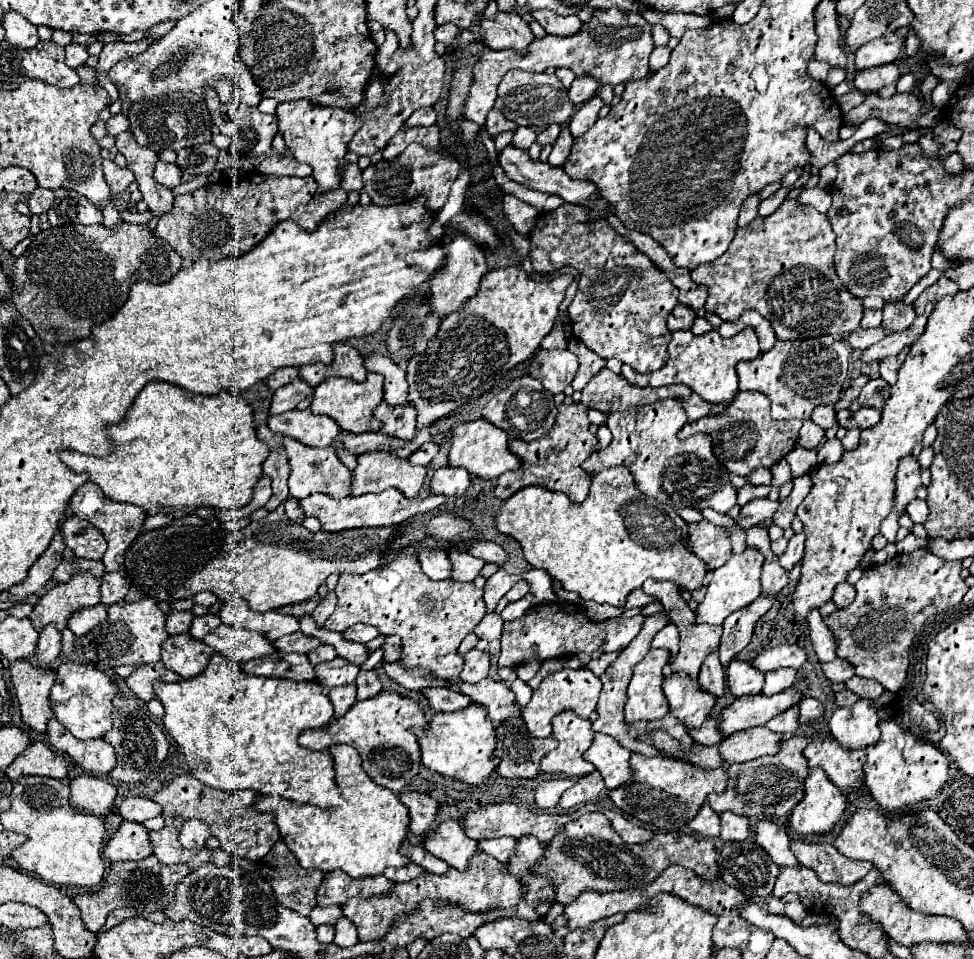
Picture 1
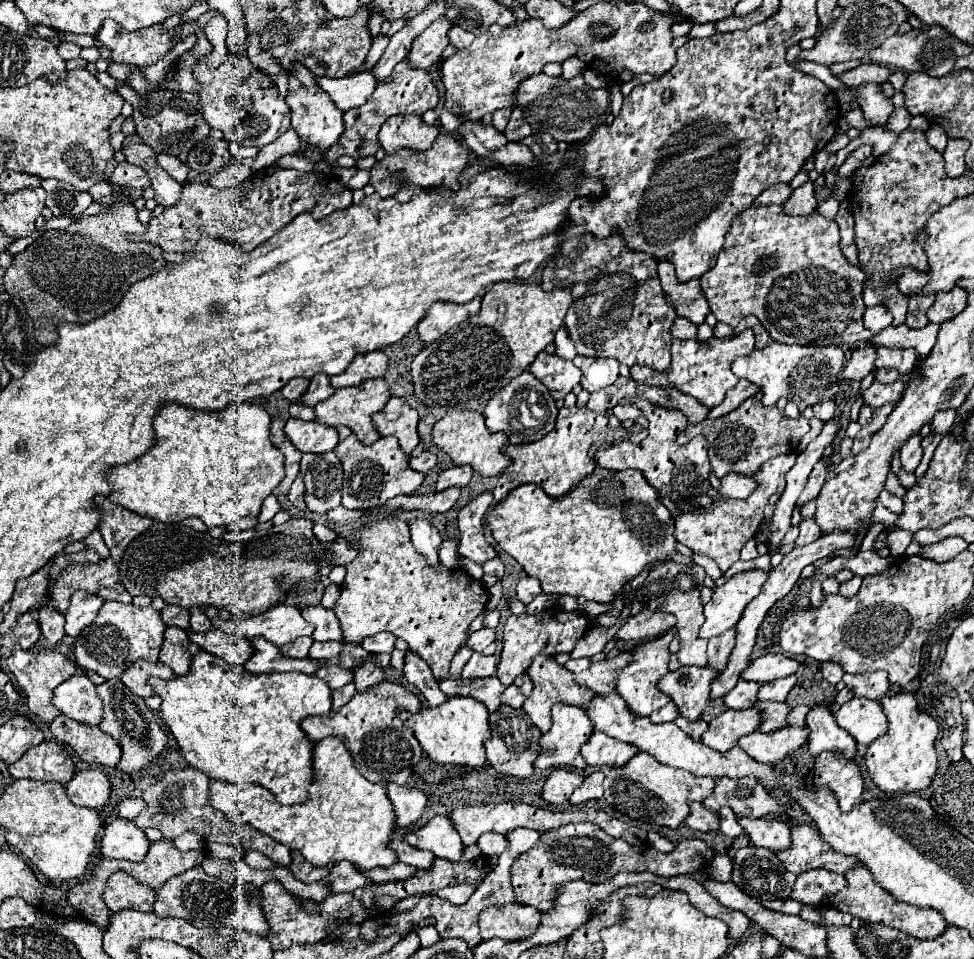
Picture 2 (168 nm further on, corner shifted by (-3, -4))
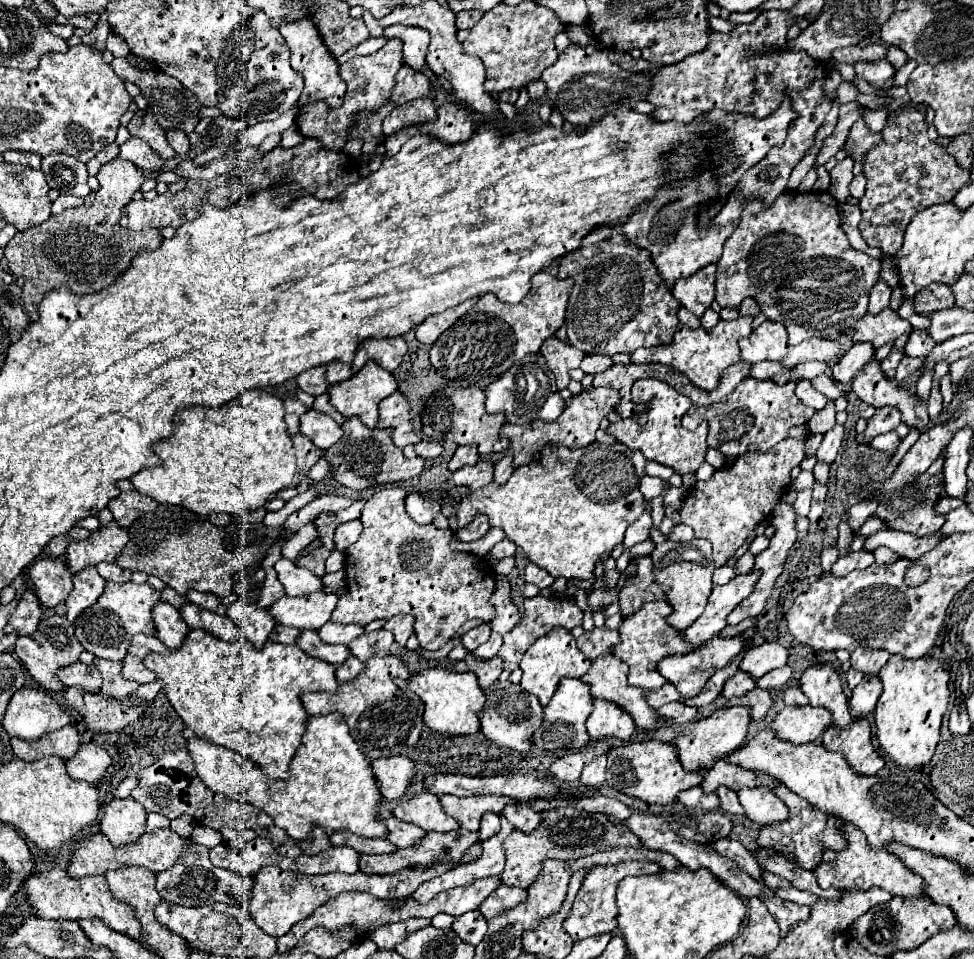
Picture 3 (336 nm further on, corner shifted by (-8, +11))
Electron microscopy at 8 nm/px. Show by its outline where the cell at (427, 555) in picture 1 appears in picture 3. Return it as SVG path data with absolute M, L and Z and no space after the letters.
M410 492L406 496L406 512L418 524L432 524L432 520L440 514L440 504L418 492Z

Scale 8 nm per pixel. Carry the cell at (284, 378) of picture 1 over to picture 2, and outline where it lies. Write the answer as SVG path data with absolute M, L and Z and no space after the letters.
M291 379L291 383L287 383L283 389L281 389L281 393L283 393L283 397L285 399L289 399L289 401L295 401L295 399L301 399L301 395L307 391L307 387L309 387L309 379Z

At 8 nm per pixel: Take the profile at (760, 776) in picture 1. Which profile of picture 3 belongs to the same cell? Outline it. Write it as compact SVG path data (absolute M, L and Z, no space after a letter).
M718 760L706 774L704 782L702 782L702 790L704 792L714 792L718 786L726 786L734 792L738 792L740 788L748 786L754 788L756 786L756 774L752 770L744 770L740 766L728 764L726 760Z

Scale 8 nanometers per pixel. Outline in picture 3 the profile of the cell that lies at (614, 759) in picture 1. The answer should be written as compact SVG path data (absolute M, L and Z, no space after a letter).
M594 700L594 712L586 720L586 728L592 740L602 740L602 738L620 738L620 740L630 740L636 726L632 724L632 718L616 708L612 702L604 700Z

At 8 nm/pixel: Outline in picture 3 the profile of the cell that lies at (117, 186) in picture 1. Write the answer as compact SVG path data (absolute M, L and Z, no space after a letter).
M130 138L130 140L126 140L126 142L120 146L118 158L136 164L136 166L138 166L140 170L144 170L144 172L154 172L154 170L158 170L158 168L164 164L164 160L158 158L158 156L152 152L152 148L150 148L144 140L140 140L140 138Z

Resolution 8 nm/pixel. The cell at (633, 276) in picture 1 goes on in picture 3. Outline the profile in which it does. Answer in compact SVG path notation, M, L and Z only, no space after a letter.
M598 226L584 236L576 252L564 254L558 278L572 278L574 288L566 310L566 330L572 346L584 354L632 354L636 348L672 344L680 302L664 284L656 264L618 228Z

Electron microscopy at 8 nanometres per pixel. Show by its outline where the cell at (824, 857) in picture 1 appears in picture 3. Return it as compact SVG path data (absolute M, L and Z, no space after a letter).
M778 784L776 786L776 796L780 796L780 800L788 806L790 810L790 818L778 824L768 824L760 830L760 836L756 838L756 842L764 848L772 848L776 852L784 852L784 854L794 854L798 858L798 864L806 870L814 870L816 868L816 850L834 850L840 852L846 848L848 840L844 840L844 834L840 832L840 828L836 826L836 818L834 816L824 816L822 812L818 812L816 808L812 808L812 804L808 804L806 800L802 800L800 796L796 796L794 792L790 792L786 786Z

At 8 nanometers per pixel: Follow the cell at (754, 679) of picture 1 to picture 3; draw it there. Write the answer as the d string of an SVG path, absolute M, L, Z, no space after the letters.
M738 670L732 678L726 680L722 696L726 700L730 700L730 698L736 698L736 696L744 696L746 692L750 692L754 688L756 688L756 680L752 680L752 676L748 676L744 670Z

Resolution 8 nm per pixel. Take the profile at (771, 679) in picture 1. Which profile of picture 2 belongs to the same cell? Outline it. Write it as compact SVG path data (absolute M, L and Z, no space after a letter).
M789 675L789 677L777 679L775 683L761 685L759 693L757 693L757 699L761 699L761 701L785 701L785 697L793 689L795 681L797 681L797 677Z

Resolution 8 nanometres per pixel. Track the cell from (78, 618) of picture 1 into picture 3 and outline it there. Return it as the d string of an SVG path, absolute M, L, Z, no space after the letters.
M88 566L82 572L78 572L74 576L74 588L66 598L66 610L68 610L66 618L74 622L78 614L82 614L88 606L92 606L102 596L104 584L106 584L104 578L96 572L94 566Z

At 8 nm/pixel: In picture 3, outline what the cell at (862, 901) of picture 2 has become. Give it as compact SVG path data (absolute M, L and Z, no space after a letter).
M842 824L842 832L848 840L848 848L844 848L838 854L836 862L820 864L816 868L814 874L818 878L820 888L842 888L842 890L860 890L860 892L866 892L868 888L882 888L892 896L900 896L900 898L924 896L924 880L920 880L920 876L916 876L914 872L908 872L902 860L896 860L896 856L888 852L870 848L868 842L864 840L864 834L852 824Z

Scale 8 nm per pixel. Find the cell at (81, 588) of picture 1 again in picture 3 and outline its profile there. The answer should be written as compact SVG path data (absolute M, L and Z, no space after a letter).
M110 522L106 528L100 528L92 532L88 540L70 542L66 550L66 564L68 570L80 572L86 566L98 566L100 562L114 562L120 554L120 550L128 542L128 532L124 528L118 528L116 522Z

